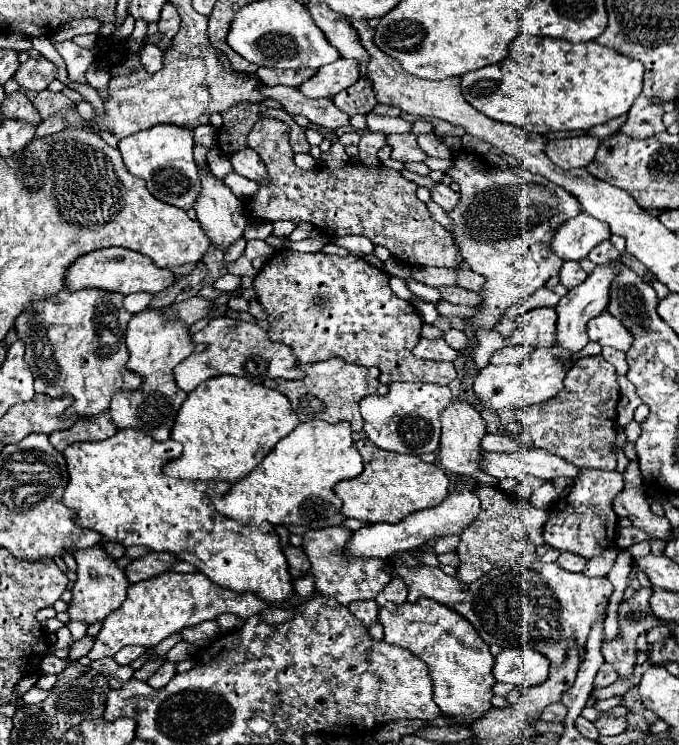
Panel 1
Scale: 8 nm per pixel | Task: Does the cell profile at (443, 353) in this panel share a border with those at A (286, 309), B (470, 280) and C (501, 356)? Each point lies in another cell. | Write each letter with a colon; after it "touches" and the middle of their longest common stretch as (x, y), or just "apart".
A: touches (427, 359)
B: apart
C: apart

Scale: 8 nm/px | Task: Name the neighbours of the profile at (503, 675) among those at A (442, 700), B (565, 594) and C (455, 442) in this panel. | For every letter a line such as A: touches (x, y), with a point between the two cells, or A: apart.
A: touches (492, 670)
B: touches (530, 649)
C: apart

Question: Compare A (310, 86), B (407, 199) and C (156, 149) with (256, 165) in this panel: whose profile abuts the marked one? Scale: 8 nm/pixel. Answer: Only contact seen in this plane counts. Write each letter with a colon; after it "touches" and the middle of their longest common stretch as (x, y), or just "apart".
A: apart
B: touches (262, 161)
C: apart

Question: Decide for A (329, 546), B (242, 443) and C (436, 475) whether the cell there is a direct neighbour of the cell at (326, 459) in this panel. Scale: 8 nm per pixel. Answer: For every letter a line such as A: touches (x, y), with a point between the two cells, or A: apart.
A: touches (324, 527)
B: touches (266, 456)
C: touches (349, 479)

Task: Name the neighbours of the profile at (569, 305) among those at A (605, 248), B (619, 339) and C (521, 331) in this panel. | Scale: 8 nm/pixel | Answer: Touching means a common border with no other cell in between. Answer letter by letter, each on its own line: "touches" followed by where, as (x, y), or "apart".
A: touches (605, 263)
B: touches (588, 322)
C: touches (555, 325)

